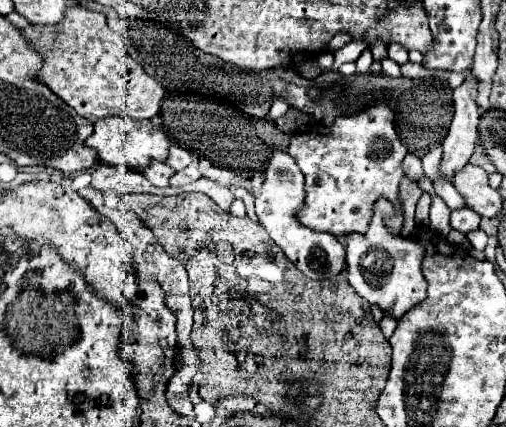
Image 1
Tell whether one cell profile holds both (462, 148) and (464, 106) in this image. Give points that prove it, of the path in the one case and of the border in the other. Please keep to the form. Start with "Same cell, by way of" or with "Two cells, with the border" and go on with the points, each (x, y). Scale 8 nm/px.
Same cell, by way of (463, 127)

